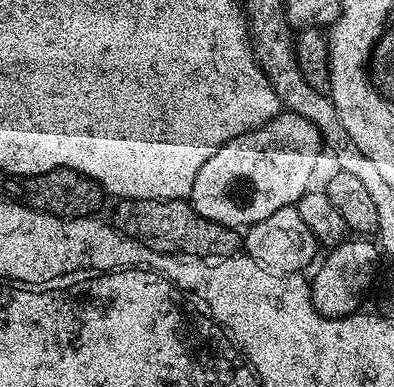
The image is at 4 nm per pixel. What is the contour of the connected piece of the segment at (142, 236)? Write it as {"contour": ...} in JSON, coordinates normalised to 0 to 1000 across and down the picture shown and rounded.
{"contour":[[[477,514],[464,517],[312,517],[294,530],[297,537],[297,571],[292,571],[292,587],[299,599],[312,610],[330,610],[335,620],[348,620],[368,641],[381,641],[386,651],[426,651],[431,656],[447,654],[457,646],[462,654],[482,661],[505,661],[513,667],[558,667],[563,661],[596,661],[614,649],[617,641],[617,610],[609,597],[599,589],[579,589],[566,584],[556,574],[536,574],[525,563],[515,563],[495,540],[490,530],[480,525]]]}

